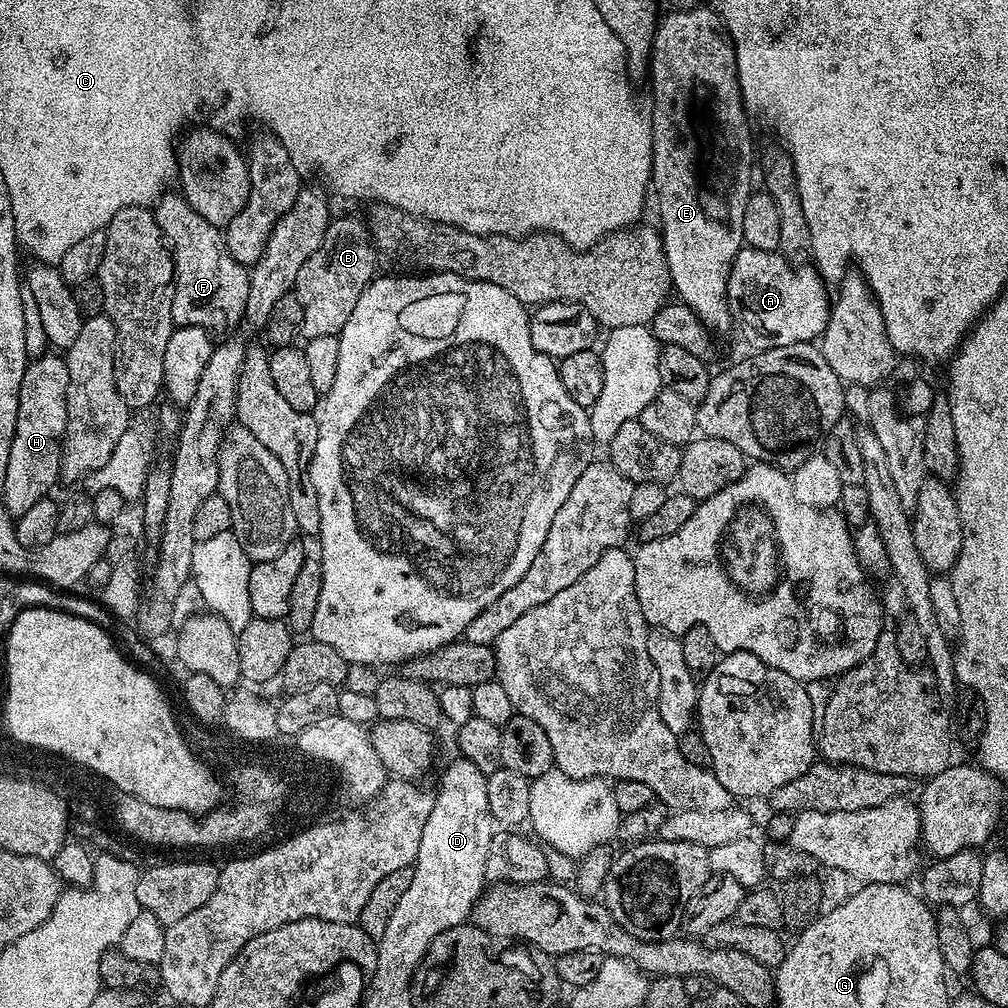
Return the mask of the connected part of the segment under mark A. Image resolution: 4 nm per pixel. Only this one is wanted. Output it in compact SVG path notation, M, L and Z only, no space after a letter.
M747 246L740 249L734 258L730 278L728 279L728 308L732 311L732 319L756 336L756 348L777 348L778 346L794 346L807 344L824 335L828 313L830 311L830 288L824 283L815 267L791 268L779 251L767 252L754 250Z

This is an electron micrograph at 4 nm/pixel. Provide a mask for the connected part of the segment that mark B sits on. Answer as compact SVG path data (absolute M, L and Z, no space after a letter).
M340 216L331 221L328 233L324 235L322 246L306 258L302 270L298 270L294 294L298 302L302 302L302 326L300 331L305 341L310 338L326 338L327 336L339 336L342 326L350 322L350 314L354 306L358 306L358 298L362 298L362 290L374 279L378 272L378 257L376 245L372 242L372 234L368 230L367 223L356 216Z

